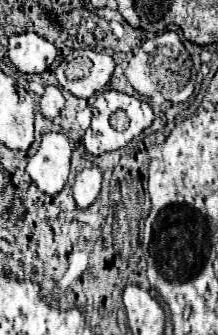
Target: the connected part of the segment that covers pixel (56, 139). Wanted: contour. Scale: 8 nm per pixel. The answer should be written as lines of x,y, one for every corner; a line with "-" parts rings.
47,132
35,156
27,164
27,174
45,194
57,194
67,184
71,146
65,134

